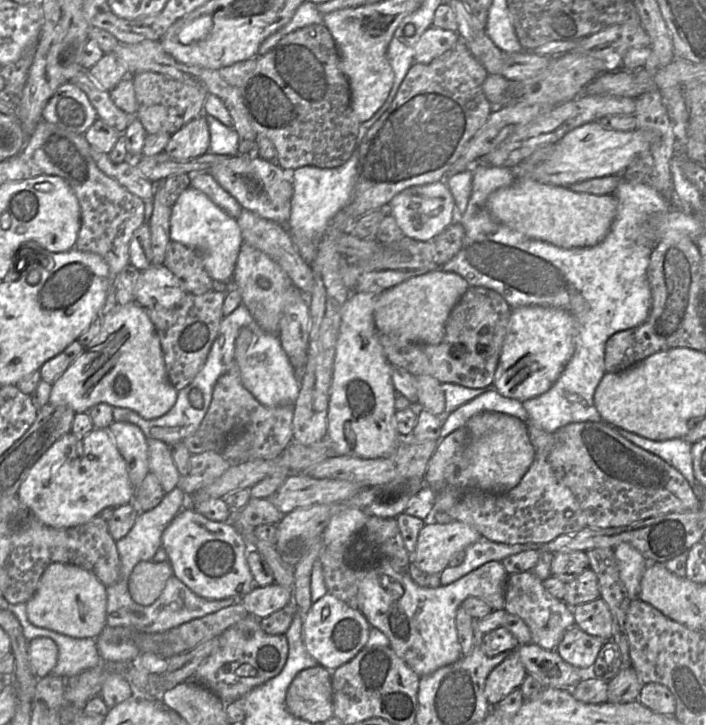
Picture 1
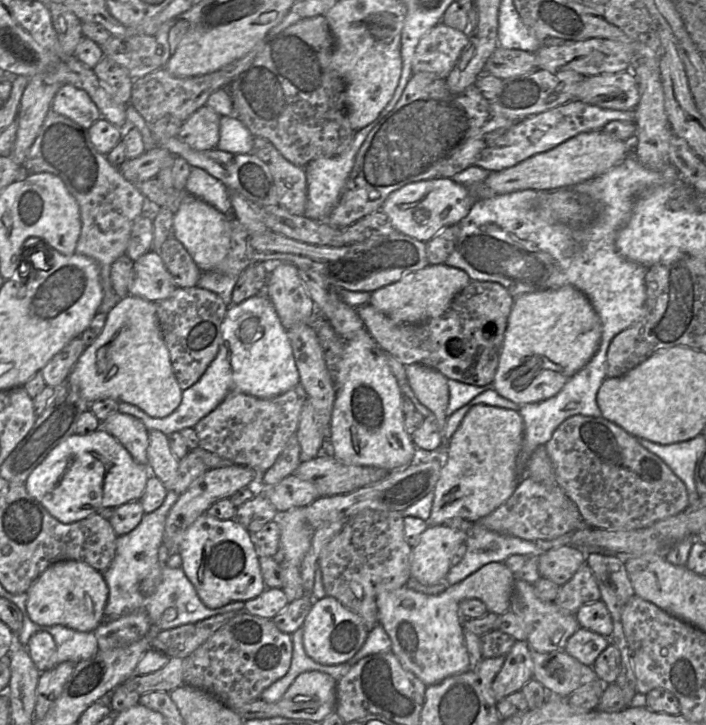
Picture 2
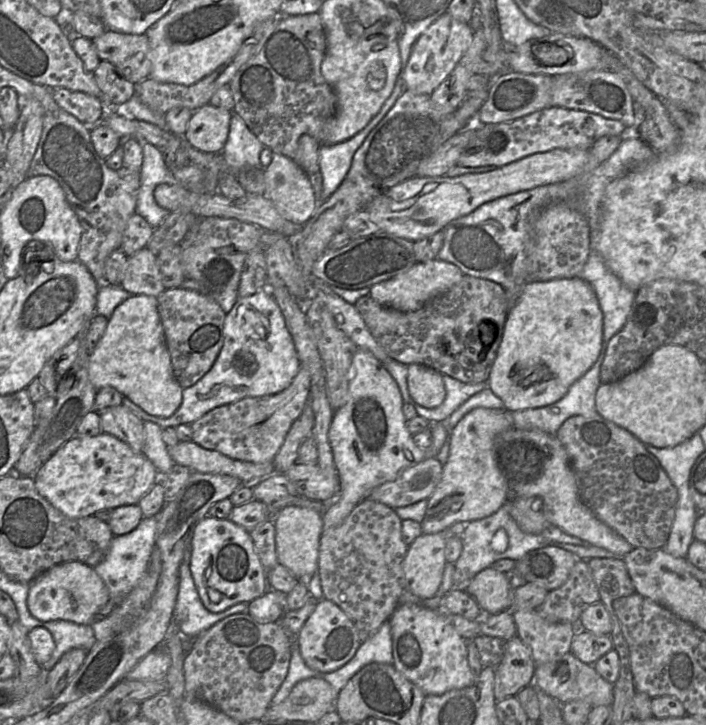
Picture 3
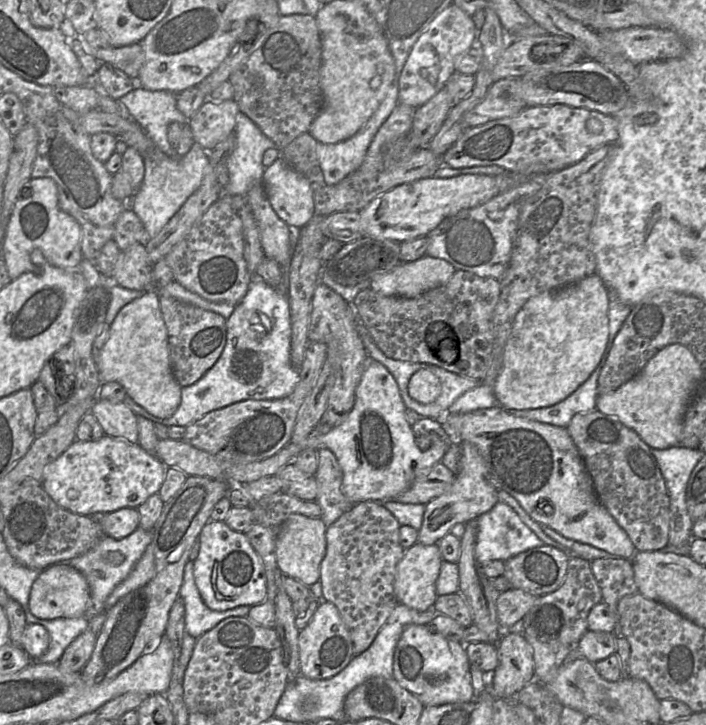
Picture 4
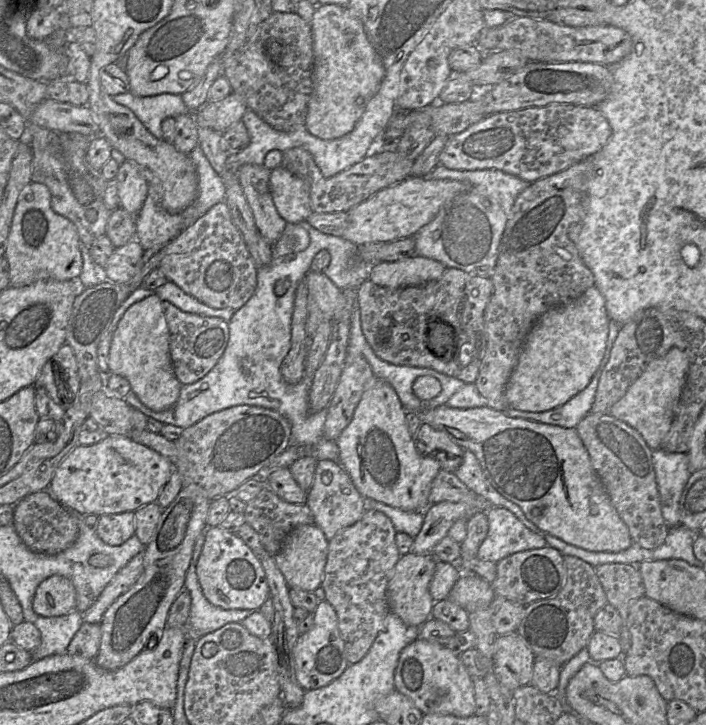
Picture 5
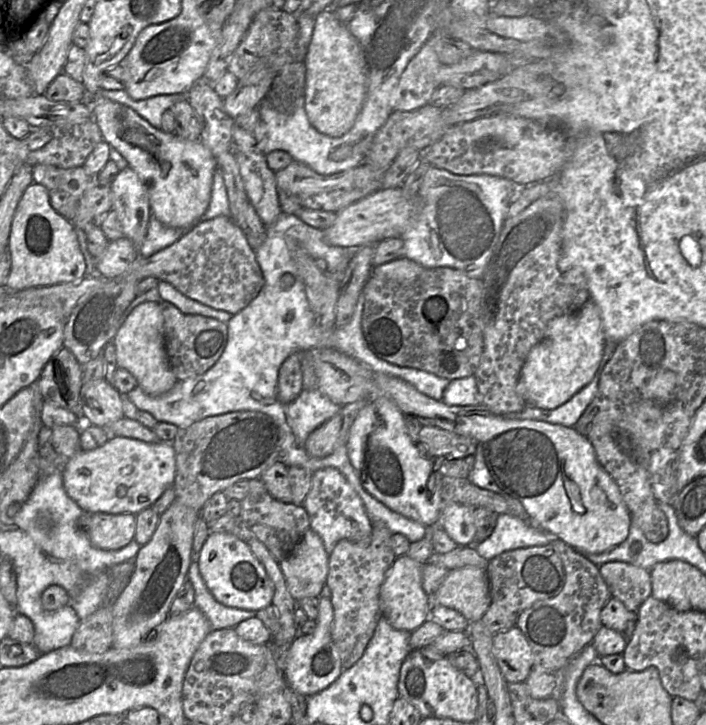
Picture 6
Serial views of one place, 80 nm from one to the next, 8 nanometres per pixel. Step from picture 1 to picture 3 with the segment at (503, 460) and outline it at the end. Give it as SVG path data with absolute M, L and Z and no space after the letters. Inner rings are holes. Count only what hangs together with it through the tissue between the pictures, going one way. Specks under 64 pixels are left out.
M478 407L463 416L452 430L447 428L449 455L441 480L428 499L422 534L441 533L453 523L488 517L508 502L508 483L497 463L495 446L497 436L510 427L512 418L506 409Z

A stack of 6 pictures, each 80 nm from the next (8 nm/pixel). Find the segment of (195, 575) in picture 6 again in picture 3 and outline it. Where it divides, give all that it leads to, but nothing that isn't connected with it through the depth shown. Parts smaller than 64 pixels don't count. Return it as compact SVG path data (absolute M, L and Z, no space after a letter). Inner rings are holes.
M191 545L184 551L179 568L179 590L172 619L187 638L197 638L220 620L233 614L248 613L249 603L238 603L228 609L212 613L202 604L191 571Z

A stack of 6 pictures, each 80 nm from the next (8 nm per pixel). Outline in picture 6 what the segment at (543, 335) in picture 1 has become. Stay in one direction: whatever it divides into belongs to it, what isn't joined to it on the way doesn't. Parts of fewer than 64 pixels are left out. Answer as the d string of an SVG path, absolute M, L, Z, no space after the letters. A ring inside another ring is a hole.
M589 299L579 311L552 319L543 339L529 352L519 375L517 393L528 406L544 410L566 403L593 379L605 348L599 307Z

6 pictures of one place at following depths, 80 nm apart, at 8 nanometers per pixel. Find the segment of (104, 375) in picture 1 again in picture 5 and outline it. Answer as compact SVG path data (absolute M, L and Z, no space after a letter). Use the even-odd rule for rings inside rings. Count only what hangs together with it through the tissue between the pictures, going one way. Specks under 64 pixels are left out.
M156 293L134 303L121 318L113 332L108 357L108 369L110 374L117 374L127 379L131 391L146 407L155 412L165 411L177 402L182 384L173 371L169 349L169 330L162 309L162 301Z

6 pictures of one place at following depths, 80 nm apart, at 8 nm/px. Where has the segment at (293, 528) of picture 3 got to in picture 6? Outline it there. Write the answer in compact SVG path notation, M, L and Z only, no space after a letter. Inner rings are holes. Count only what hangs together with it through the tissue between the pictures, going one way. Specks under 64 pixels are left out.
M309 528L291 554L278 563L288 590L295 601L306 597L319 598L319 594L327 579L328 558L329 555L324 548L321 538L314 530Z

